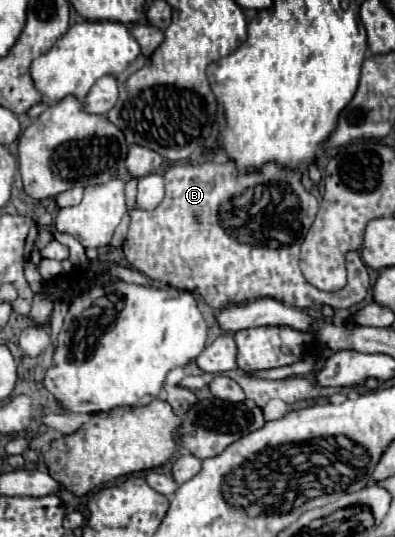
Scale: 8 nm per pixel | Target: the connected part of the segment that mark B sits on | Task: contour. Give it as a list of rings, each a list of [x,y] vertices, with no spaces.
[[[227,160],[225,164],[215,164],[215,162],[205,162],[201,166],[189,166],[189,164],[173,164],[167,172],[165,172],[165,198],[163,202],[153,208],[153,210],[137,210],[137,208],[131,208],[131,191],[137,191],[138,180],[131,178],[125,184],[125,196],[127,197],[127,208],[129,208],[129,232],[127,232],[127,238],[123,242],[123,252],[127,256],[127,260],[141,272],[145,272],[151,280],[157,280],[157,282],[165,282],[169,286],[175,286],[179,290],[189,290],[189,292],[197,292],[201,294],[201,298],[211,306],[211,308],[223,308],[227,304],[241,304],[241,302],[247,302],[247,300],[257,300],[257,298],[275,298],[287,306],[293,306],[293,308],[315,308],[315,306],[325,306],[329,304],[331,308],[351,308],[355,304],[359,304],[365,294],[367,294],[367,288],[369,288],[369,272],[367,272],[367,266],[363,260],[357,260],[353,268],[349,268],[349,282],[343,290],[339,292],[321,292],[317,290],[315,286],[311,286],[303,274],[301,274],[301,268],[299,268],[299,248],[307,236],[307,230],[311,228],[313,220],[315,220],[315,214],[317,214],[317,208],[319,208],[319,202],[317,198],[307,192],[303,186],[301,186],[301,174],[299,172],[289,172],[289,170],[281,170],[279,166],[275,164],[265,164],[261,168],[261,174],[247,174],[247,172],[239,172],[235,168],[235,164],[231,160]]]

